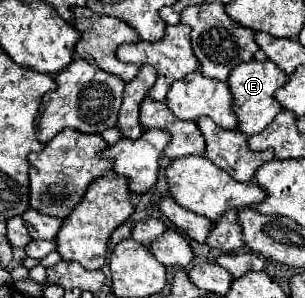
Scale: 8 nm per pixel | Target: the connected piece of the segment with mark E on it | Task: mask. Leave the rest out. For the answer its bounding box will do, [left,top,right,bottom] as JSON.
[228,60,288,136]

